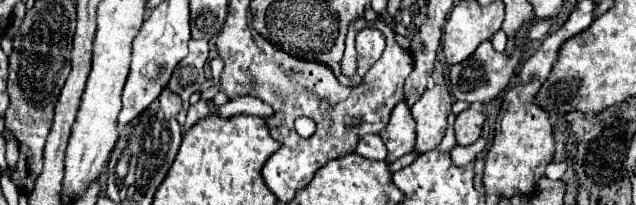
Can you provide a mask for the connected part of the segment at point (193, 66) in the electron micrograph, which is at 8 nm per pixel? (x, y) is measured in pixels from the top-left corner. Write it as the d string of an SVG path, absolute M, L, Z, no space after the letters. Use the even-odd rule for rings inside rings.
M191 39L189 41L189 55L179 61L175 67L169 87L173 93L177 93L183 101L189 101L189 97L201 89L205 83L205 61L209 55L209 45L205 39Z

